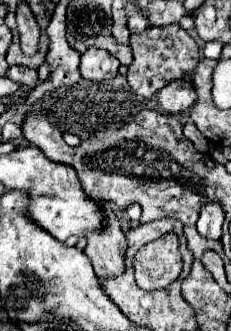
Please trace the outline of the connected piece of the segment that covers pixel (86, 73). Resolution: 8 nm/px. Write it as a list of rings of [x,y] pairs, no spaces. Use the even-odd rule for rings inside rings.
[[[89,48],[81,56],[79,72],[85,80],[93,80],[93,82],[111,80],[117,74],[117,70],[119,70],[119,60],[115,56],[111,56],[107,50]]]

